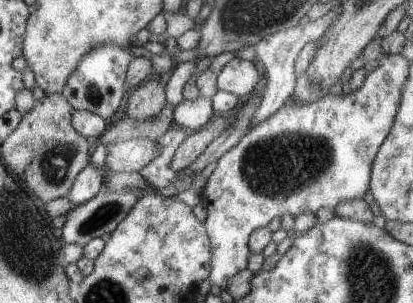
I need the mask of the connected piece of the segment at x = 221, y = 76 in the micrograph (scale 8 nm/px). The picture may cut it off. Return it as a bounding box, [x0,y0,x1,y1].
[217,58,263,101]

